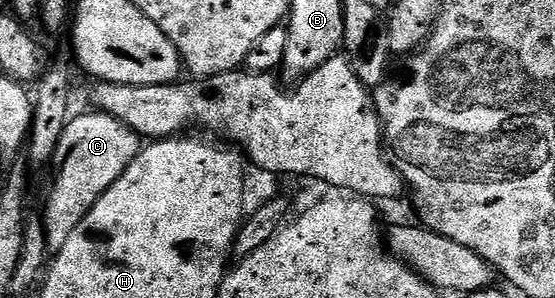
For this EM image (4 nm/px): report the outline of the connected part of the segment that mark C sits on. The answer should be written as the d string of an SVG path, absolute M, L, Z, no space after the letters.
M93 113L94 115L76 114L69 120L63 130L61 146L70 147L62 159L62 168L58 171L58 180L50 191L50 200L46 203L46 241L51 252L57 253L72 237L72 233L86 214L94 208L96 201L132 165L136 156L144 150L143 140L128 125L116 121L111 115Z

